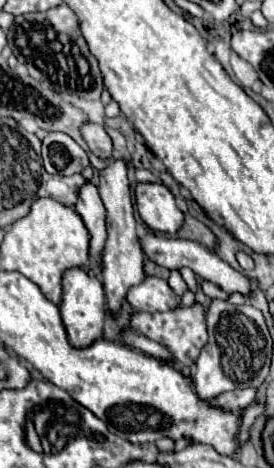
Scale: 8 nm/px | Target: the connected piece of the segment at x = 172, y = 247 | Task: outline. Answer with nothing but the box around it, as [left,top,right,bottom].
[141,234,257,300]

